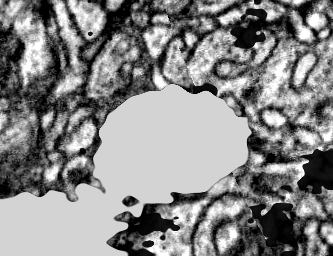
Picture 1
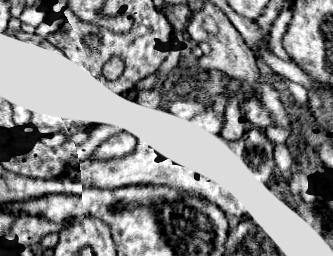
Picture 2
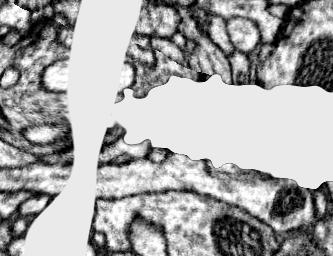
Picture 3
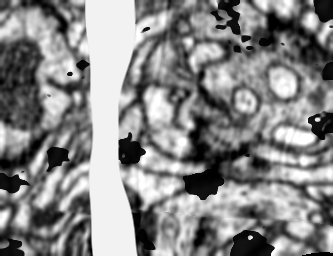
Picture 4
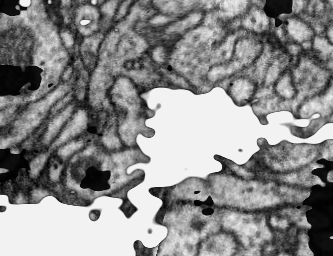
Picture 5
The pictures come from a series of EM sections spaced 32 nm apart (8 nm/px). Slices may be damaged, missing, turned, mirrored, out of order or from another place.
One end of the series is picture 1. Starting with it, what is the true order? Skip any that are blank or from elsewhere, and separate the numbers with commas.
1, 2, 5, 3, 4

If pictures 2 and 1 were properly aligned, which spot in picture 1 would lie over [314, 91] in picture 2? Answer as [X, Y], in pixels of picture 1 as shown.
[33, 119]

